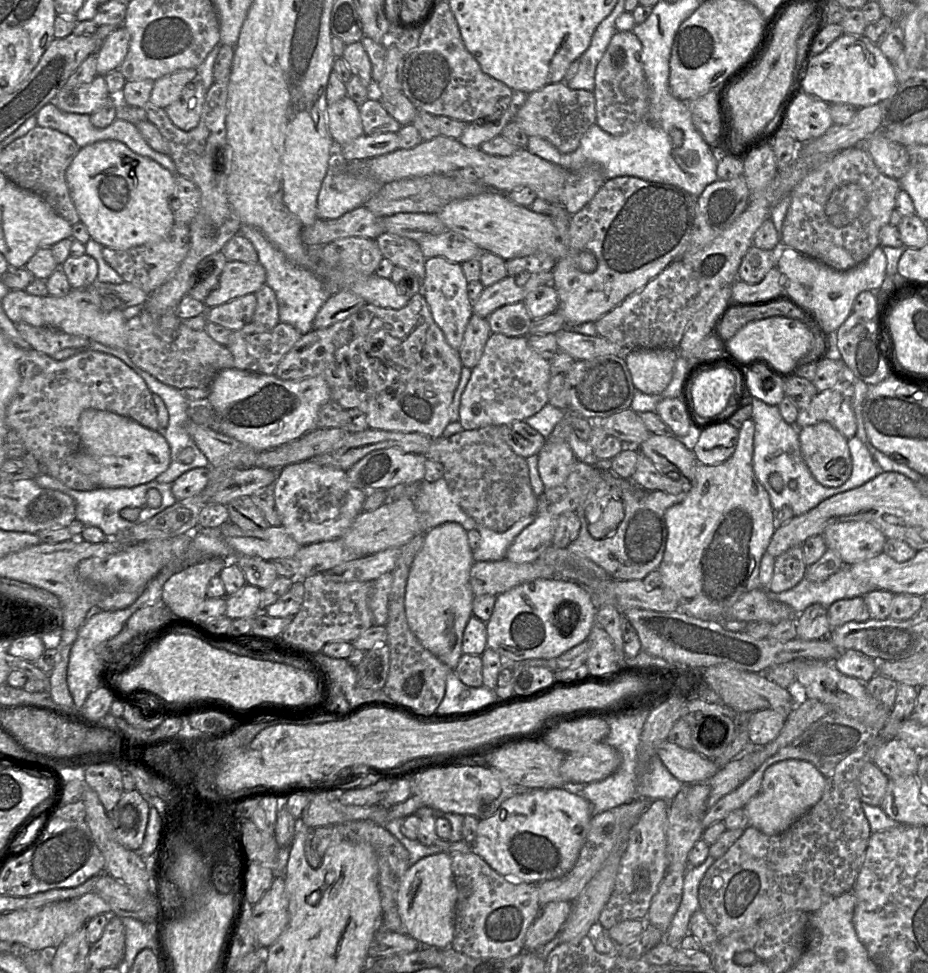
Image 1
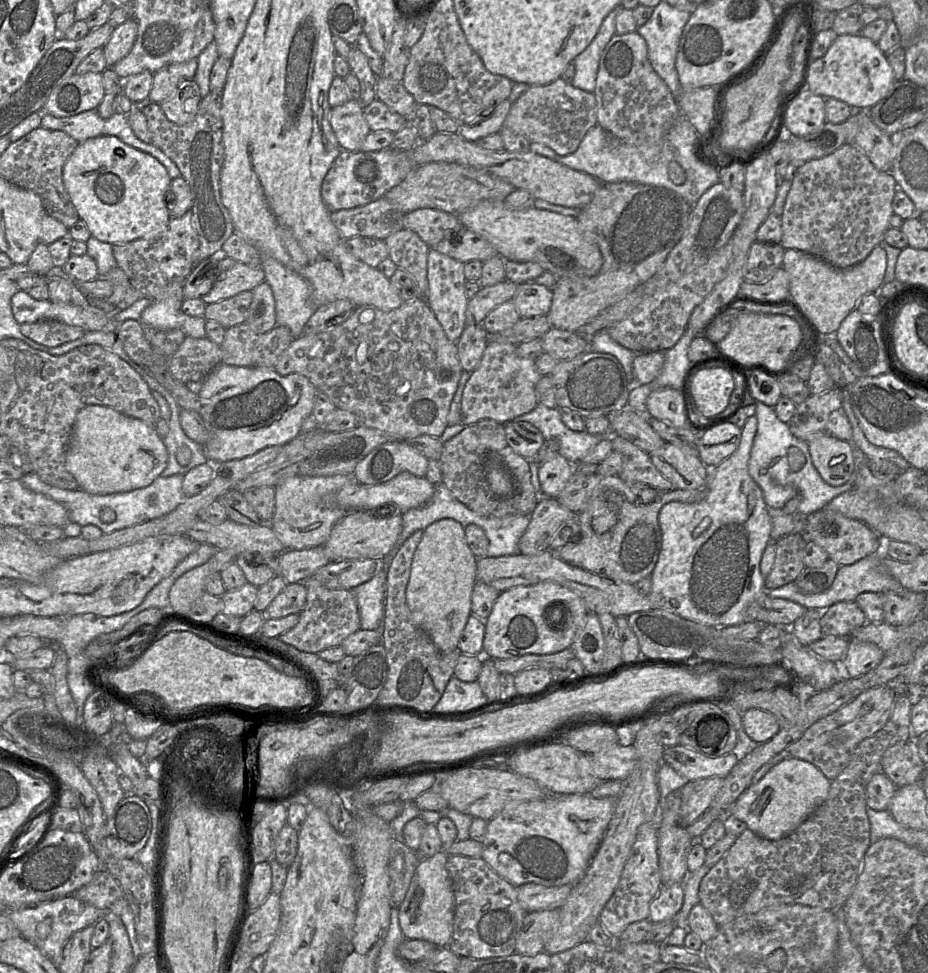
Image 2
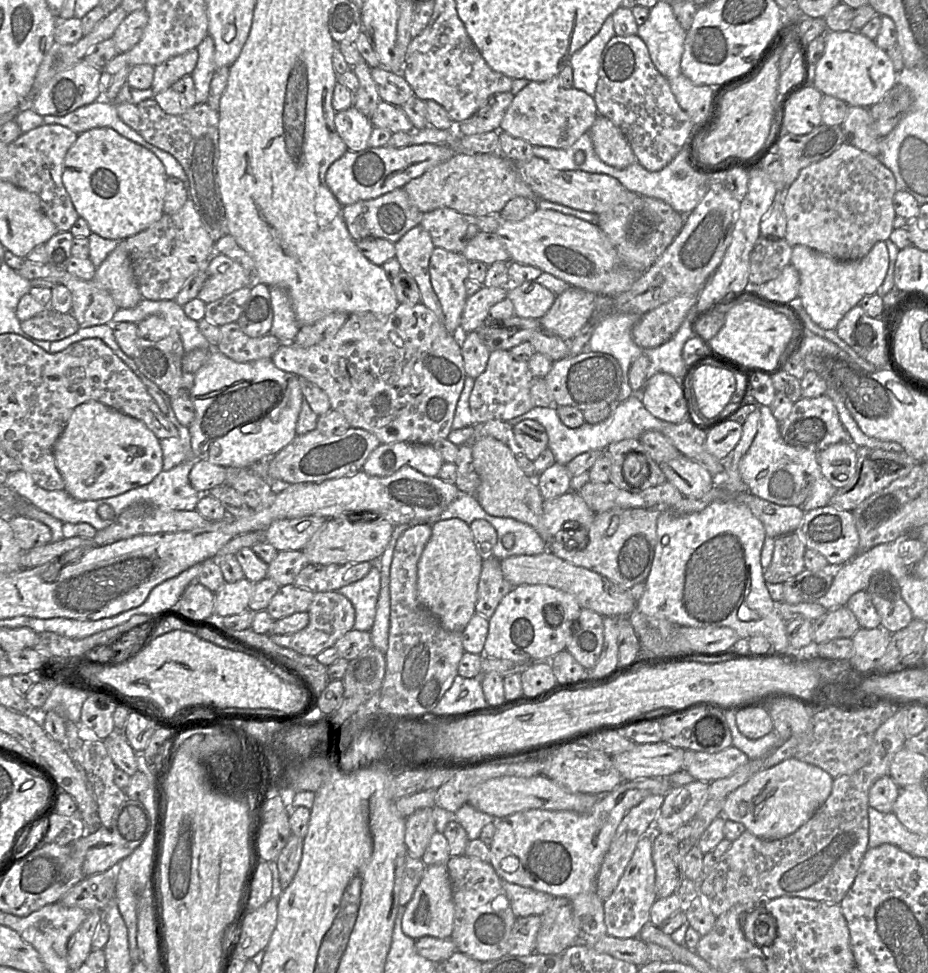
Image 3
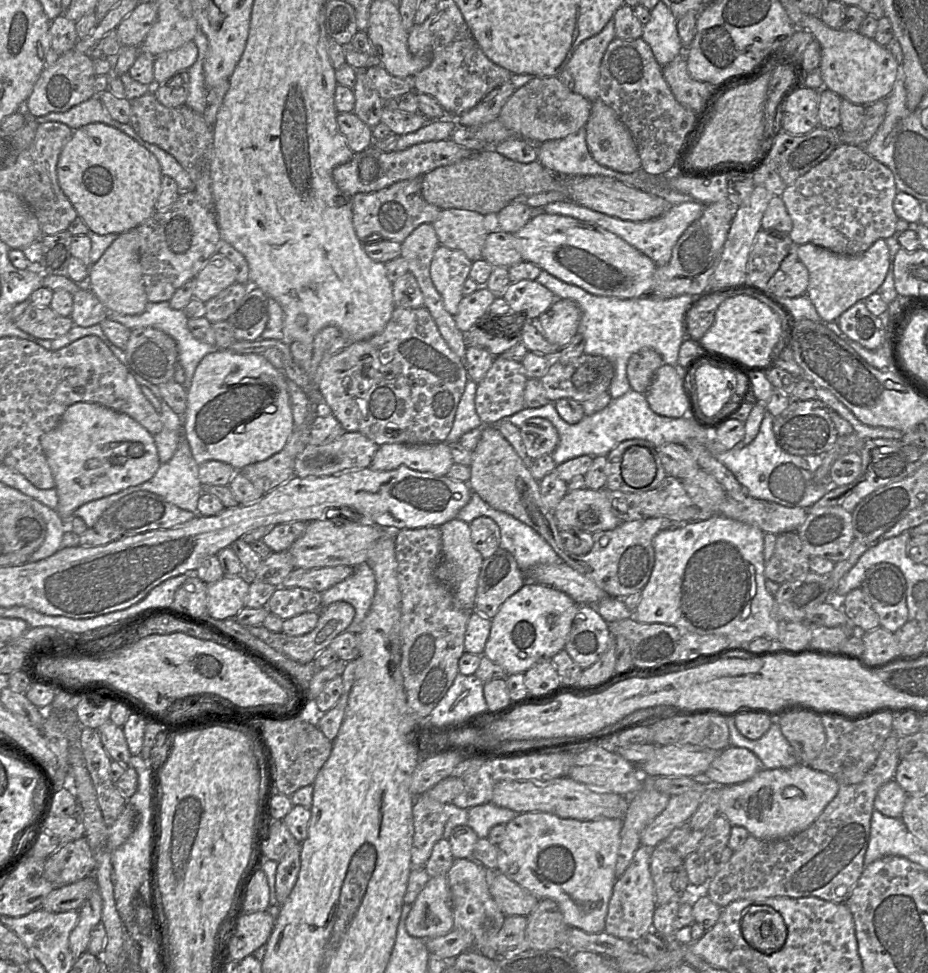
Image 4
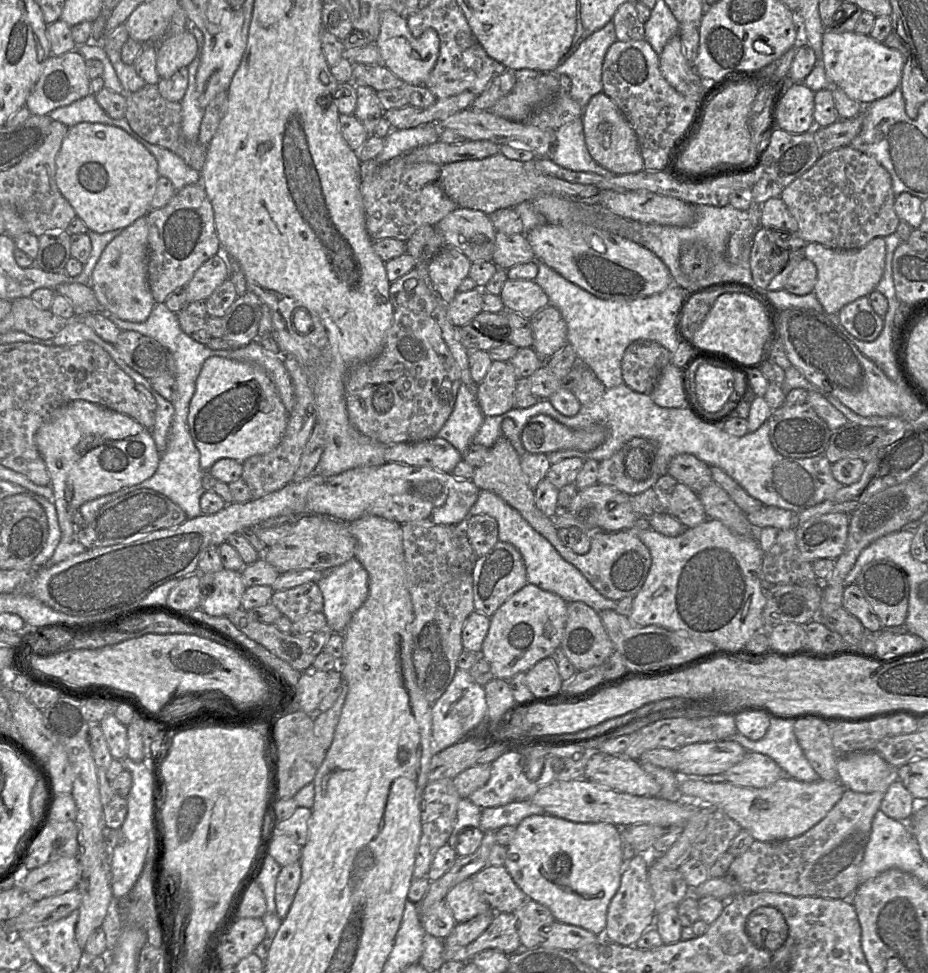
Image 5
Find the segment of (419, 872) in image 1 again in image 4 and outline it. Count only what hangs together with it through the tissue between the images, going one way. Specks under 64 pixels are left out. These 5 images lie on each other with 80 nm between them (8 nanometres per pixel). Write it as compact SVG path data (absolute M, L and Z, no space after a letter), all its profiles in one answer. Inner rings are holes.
M446 875L431 877L412 904L406 919L408 933L428 940L454 928L450 887Z

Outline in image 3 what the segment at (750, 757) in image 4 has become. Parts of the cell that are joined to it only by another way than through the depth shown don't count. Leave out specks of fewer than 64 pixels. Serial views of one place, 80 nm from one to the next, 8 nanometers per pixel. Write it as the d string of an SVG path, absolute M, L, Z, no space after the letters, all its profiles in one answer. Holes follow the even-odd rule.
M733 746L715 754L685 750L683 770L695 780L711 783L732 775L749 761L744 752Z

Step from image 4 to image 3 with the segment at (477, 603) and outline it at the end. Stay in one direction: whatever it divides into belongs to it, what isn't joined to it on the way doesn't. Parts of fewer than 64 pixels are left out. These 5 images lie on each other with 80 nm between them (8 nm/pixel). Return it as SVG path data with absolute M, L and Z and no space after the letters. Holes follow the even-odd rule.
M494 556L482 561L475 612L486 619L493 615L501 599L514 587L505 579L500 561Z

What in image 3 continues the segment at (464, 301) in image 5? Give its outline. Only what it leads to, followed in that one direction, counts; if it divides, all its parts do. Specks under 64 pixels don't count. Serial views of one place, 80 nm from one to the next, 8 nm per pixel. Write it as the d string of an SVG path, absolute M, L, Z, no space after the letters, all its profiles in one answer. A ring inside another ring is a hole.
M508 286L481 288L467 297L460 322L460 335L476 331L488 317L489 309L507 297Z

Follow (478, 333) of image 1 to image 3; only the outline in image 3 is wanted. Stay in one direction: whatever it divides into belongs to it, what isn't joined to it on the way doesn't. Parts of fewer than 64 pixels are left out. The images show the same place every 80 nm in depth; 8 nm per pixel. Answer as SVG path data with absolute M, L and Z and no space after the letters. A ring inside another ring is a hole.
M476 331L459 335L458 339L466 375L476 379L487 366L490 350L483 344Z

